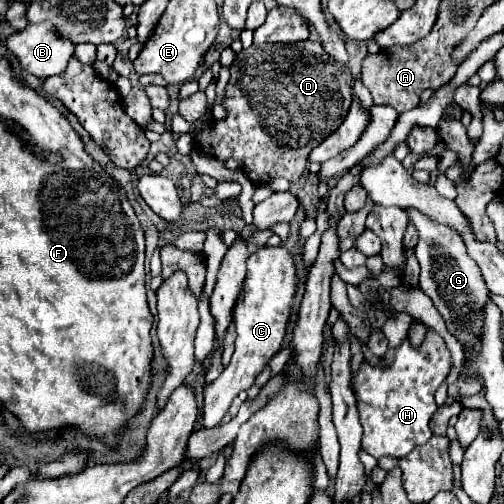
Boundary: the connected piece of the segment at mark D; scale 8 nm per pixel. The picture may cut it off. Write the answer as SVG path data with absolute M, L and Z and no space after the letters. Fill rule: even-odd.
M274 43L274 45L252 45L242 49L234 59L234 75L226 85L226 97L222 107L226 109L224 119L206 121L202 133L198 133L198 147L206 155L226 163L228 159L242 161L244 175L256 185L266 185L276 177L298 181L308 163L310 151L332 135L344 121L352 103L352 73L326 55L320 43Z

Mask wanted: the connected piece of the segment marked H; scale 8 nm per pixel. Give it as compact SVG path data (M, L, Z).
M428 327L428 339L424 339L420 347L412 347L406 337L400 347L384 353L382 363L382 367L372 367L368 361L362 361L360 369L352 371L350 379L364 427L364 449L376 459L386 455L404 457L432 437L428 423L438 409L434 393L448 375L450 351L444 339Z

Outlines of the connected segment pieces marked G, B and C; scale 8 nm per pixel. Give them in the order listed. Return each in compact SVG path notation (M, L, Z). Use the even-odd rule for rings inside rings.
M408 207L406 213L410 221L416 225L420 235L416 245L416 259L420 261L422 267L420 273L422 291L432 299L434 307L444 317L448 331L460 343L476 343L476 337L480 335L480 327L482 327L480 311L488 301L488 289L484 285L478 265L466 255L466 247L454 229L428 219L426 215L422 215L412 207Z
M48 21L12 33L6 39L6 49L18 59L24 71L38 79L64 71L74 53L74 45L68 39L58 37L54 25Z
M264 245L256 253L248 257L248 273L244 281L244 289L234 307L234 325L236 325L236 349L230 365L222 371L222 375L204 385L204 427L214 429L220 425L226 415L232 399L242 391L250 389L256 375L264 365L272 359L272 355L280 349L284 339L284 329L292 311L292 297L296 293L296 267L292 255L286 247L270 247Z

